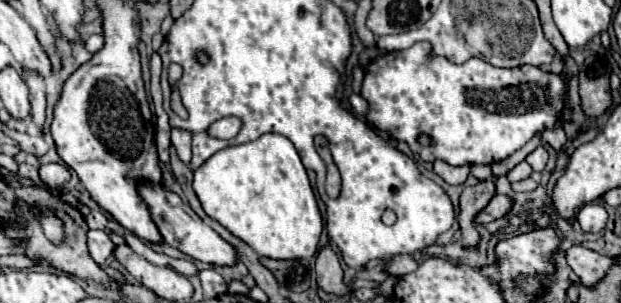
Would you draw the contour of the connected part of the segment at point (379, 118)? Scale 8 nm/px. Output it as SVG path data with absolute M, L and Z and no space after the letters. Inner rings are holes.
M416 42L414 46L388 52L374 58L364 70L364 82L360 96L368 102L366 120L390 134L398 142L406 142L410 150L424 162L444 160L450 166L472 166L472 164L494 164L502 162L516 150L520 150L538 128L558 128L562 126L558 116L562 114L566 100L566 84L562 76L544 72L534 66L522 68L494 68L482 58L470 58L464 64L454 64L446 58L434 56L430 42ZM424 134L432 140L430 146L422 146L418 136Z

